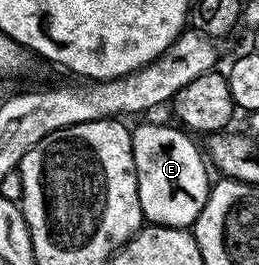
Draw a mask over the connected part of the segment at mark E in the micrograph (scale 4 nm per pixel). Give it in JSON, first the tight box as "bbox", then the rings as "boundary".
{"bbox":[131,122,209,228],"boundary":[[[147,122],[144,126],[131,130],[139,199],[144,219],[148,223],[191,228],[194,227],[201,208],[205,208],[209,166],[204,151],[195,147],[194,140],[196,141],[186,129],[175,124],[158,126],[155,122]]]}

